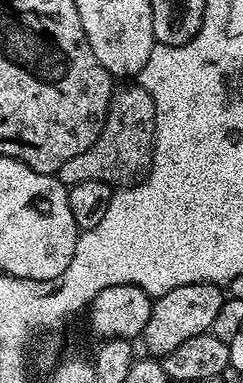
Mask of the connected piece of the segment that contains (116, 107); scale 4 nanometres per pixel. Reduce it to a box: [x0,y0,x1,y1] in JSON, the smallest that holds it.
[58,82,156,189]

